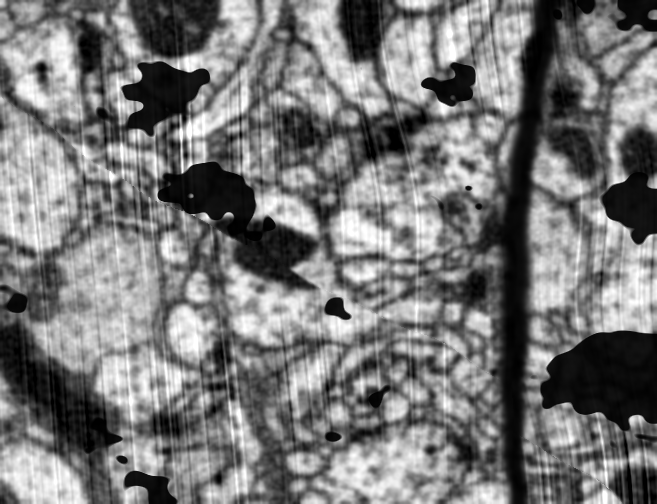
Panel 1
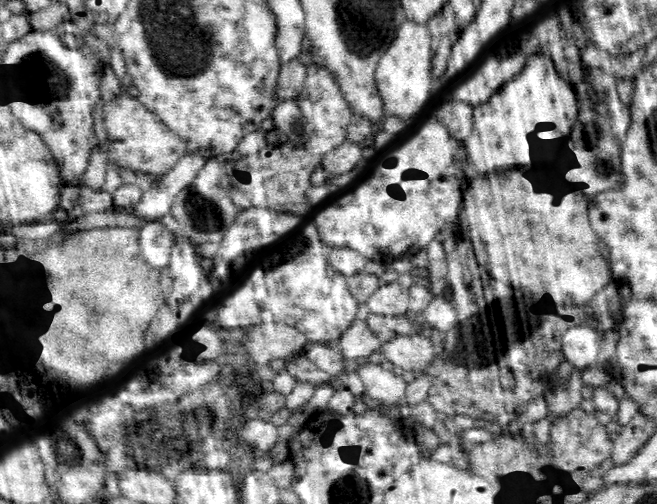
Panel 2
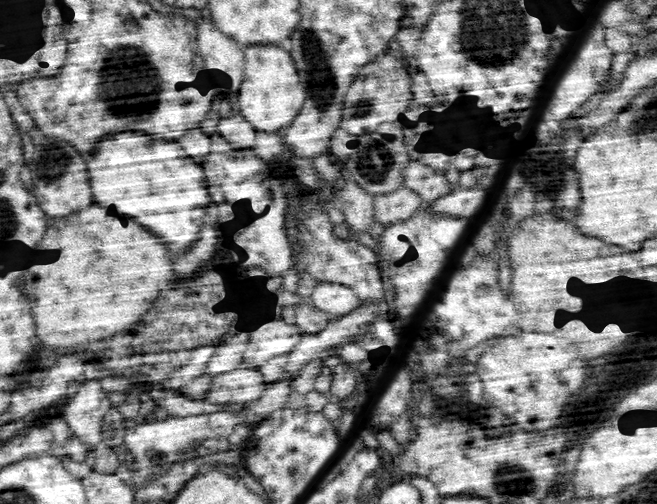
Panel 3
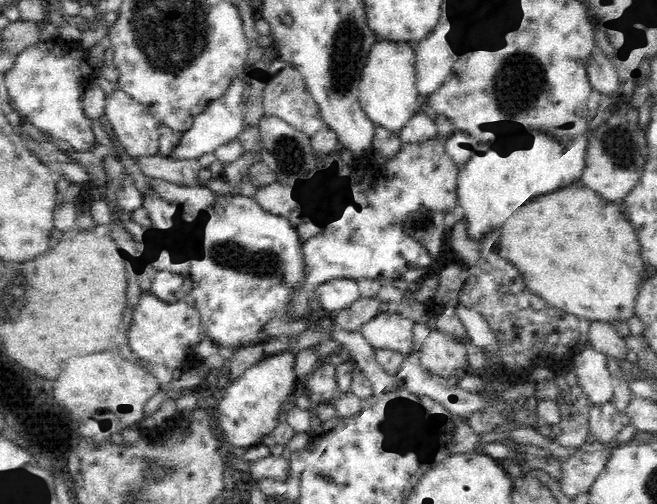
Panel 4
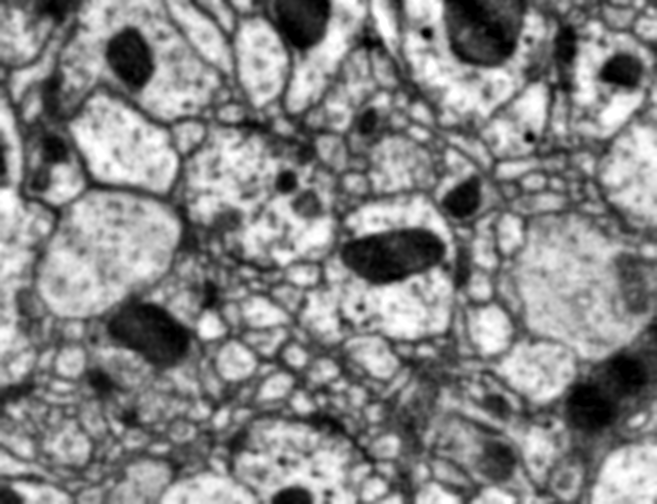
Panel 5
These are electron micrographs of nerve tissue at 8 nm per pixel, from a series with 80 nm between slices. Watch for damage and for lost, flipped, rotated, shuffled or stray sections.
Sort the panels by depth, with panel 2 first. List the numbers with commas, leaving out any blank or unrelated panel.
2, 5, 1, 4, 3

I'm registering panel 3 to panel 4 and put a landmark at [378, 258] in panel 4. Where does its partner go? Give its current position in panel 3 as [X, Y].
[289, 261]

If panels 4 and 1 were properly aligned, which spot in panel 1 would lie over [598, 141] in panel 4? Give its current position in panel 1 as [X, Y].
[549, 142]

